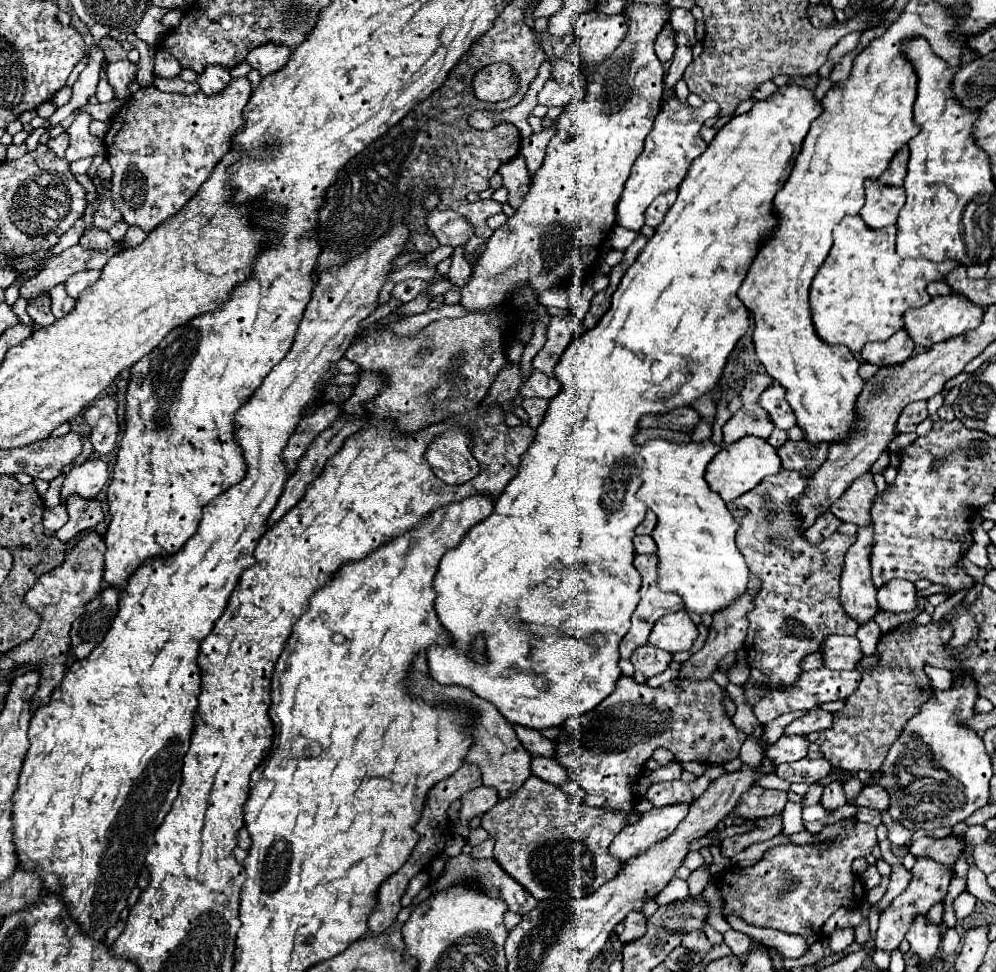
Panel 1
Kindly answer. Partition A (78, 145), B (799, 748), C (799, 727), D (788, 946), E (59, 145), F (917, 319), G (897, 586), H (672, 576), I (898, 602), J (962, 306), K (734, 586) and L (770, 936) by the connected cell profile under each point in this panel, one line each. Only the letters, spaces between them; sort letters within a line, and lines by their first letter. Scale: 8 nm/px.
A
B
C
D L
E
F J
G I
H K

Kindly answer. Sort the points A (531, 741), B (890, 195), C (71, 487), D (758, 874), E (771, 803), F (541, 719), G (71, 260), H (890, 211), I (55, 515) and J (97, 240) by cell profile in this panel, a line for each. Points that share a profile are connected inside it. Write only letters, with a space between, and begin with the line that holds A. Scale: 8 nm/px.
A
B H
C
D
E
F
G
I
J

